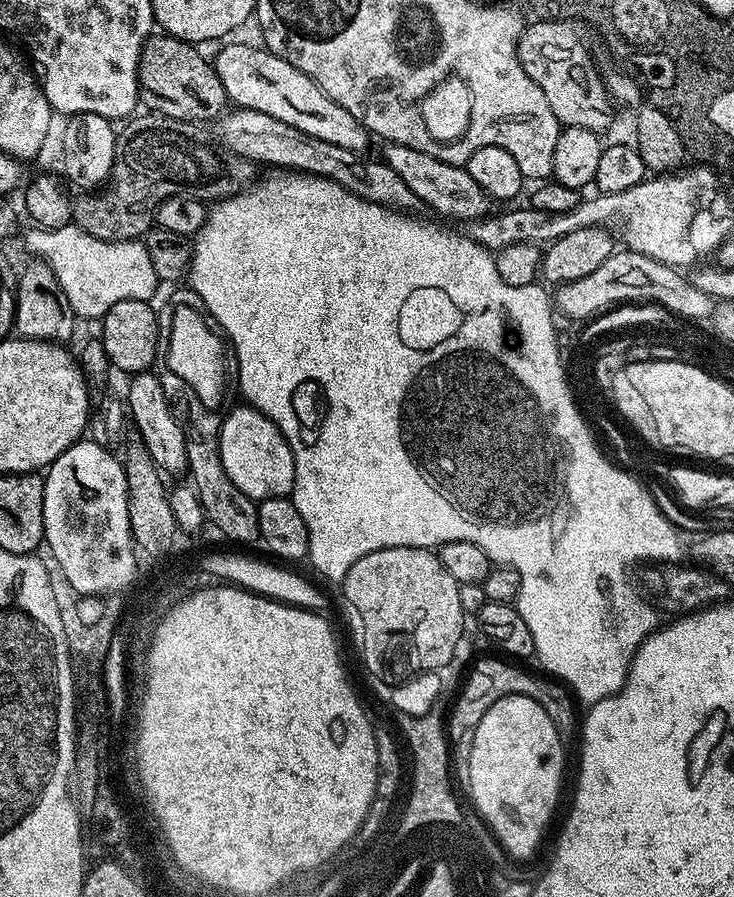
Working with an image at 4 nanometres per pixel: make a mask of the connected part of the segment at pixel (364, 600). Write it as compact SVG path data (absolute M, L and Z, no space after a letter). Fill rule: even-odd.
M383 548L377 552L366 554L350 566L342 581L344 596L356 607L360 615L359 623L367 632L406 632L404 637L410 640L411 663L434 663L450 647L454 634L462 629L460 619L466 613L458 602L460 585L442 566L439 555L426 548Z

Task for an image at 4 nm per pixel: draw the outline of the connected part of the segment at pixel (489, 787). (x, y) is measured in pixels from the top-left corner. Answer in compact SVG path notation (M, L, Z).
M507 696L494 702L494 706L490 706L490 710L486 710L486 714L482 714L482 722L478 722L472 735L472 749L468 759L470 762L470 786L476 792L478 806L484 808L486 822L492 823L495 832L500 832L500 837L508 843L508 846L517 854L526 854L529 858L535 857L536 847L539 846L540 839L544 836L544 827L551 822L552 811L555 810L556 803L560 800L560 783L564 780L564 744L560 738L562 738L562 732L550 720L546 710L537 700L529 696Z

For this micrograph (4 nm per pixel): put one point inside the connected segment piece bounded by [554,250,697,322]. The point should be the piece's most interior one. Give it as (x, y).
(579, 298)

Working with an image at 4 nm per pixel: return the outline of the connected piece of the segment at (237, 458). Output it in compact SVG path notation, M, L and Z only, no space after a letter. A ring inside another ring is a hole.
M251 406L236 408L227 417L223 417L220 426L220 457L222 466L242 490L254 502L262 500L283 500L291 497L294 490L294 454L272 420Z

